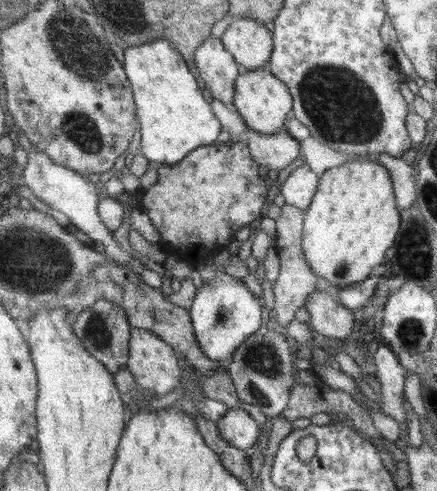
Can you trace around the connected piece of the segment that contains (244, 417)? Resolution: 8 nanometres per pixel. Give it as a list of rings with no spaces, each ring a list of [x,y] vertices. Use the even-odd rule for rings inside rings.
[[[241,408],[228,409],[215,423],[221,437],[240,451],[256,446],[261,434],[259,424]]]

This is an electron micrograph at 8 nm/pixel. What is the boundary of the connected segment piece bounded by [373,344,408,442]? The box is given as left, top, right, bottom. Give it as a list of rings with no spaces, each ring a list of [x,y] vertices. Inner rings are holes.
[[[386,344],[378,347],[373,359],[377,368],[376,374],[382,385],[380,391],[382,405],[377,408],[385,415],[398,421],[401,430],[401,442],[406,442],[407,424],[402,394],[404,393],[404,380],[408,370],[402,367],[397,354],[392,352]]]

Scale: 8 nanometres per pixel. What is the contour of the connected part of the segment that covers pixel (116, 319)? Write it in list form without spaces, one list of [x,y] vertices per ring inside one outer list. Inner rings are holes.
[[[109,301],[96,303],[75,316],[72,325],[81,345],[88,351],[90,356],[99,360],[110,374],[116,374],[120,368],[127,366],[130,329],[132,326],[120,306]]]

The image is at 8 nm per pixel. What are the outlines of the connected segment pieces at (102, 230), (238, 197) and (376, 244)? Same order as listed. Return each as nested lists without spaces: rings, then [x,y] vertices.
[[[36,150],[28,154],[28,163],[21,172],[20,184],[30,188],[38,200],[48,204],[50,208],[66,214],[70,218],[70,224],[79,227],[93,241],[102,242],[105,246],[105,254],[112,258],[116,264],[126,267],[133,258],[126,250],[123,250],[118,242],[112,237],[114,231],[110,230],[98,216],[98,189],[96,184],[88,181],[87,177],[54,164],[49,156],[41,150]]]
[[[212,143],[189,152],[180,162],[157,169],[156,182],[147,189],[135,191],[138,208],[148,214],[168,253],[174,253],[191,266],[198,266],[218,246],[233,242],[236,230],[241,226],[253,226],[264,214],[267,190],[264,170],[251,156],[248,145],[238,143]]]
[[[349,159],[342,166],[329,168],[319,177],[319,185],[305,210],[301,247],[312,272],[320,278],[326,278],[332,286],[344,288],[356,282],[366,280],[374,268],[384,260],[384,254],[395,243],[401,227],[400,208],[395,203],[393,184],[388,169],[377,162],[363,159]]]

